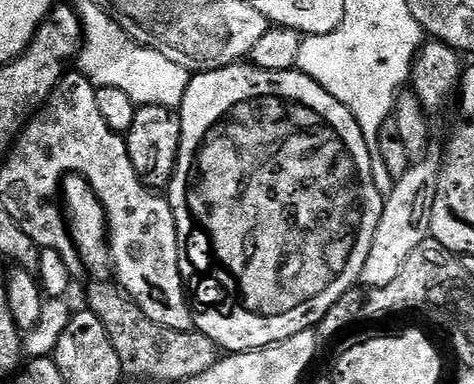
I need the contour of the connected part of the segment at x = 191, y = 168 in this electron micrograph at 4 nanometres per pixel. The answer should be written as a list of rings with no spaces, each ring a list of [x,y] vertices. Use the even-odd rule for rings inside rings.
[[[250,62],[194,73],[177,111],[181,122],[181,142],[169,185],[169,199],[179,235],[179,273],[189,293],[194,331],[205,334],[224,353],[234,354],[268,348],[270,344],[293,338],[293,334],[314,329],[327,311],[360,283],[365,258],[369,258],[373,234],[383,209],[385,196],[375,185],[371,173],[373,152],[367,149],[370,148],[369,142],[363,136],[361,126],[357,126],[357,118],[353,118],[351,111],[337,102],[329,90],[313,82],[313,78],[305,73],[298,70],[266,72]]]

